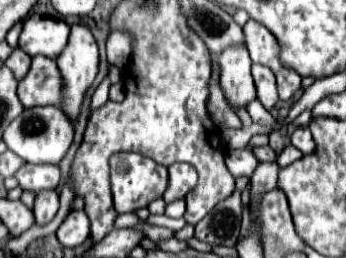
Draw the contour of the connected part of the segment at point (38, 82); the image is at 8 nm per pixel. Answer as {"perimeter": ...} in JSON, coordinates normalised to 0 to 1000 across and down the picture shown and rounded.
{"perimeter":[[[95,221],[90,275],[55,322],[55,384],[72,415],[165,407],[176,391],[176,283],[165,244],[142,221]]]}

